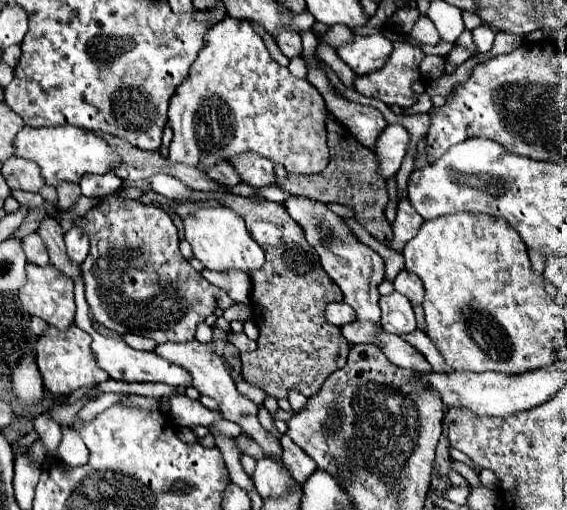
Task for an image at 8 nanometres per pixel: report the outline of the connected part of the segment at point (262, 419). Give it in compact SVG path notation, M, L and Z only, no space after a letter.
M263 405L259 407L258 419L261 425L271 433L271 437L275 437L275 439L279 439L279 437L281 437L281 433L279 433L279 431L277 431L277 427L273 425L271 415L265 411L265 407Z

